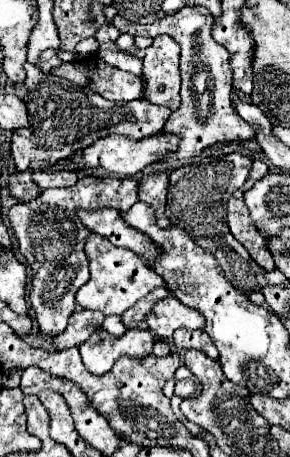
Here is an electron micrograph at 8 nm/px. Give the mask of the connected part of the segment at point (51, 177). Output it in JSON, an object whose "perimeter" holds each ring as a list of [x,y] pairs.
{"perimeter":[[[35,172],[33,180],[39,184],[41,190],[55,188],[55,186],[73,186],[79,176],[75,172]]]}

